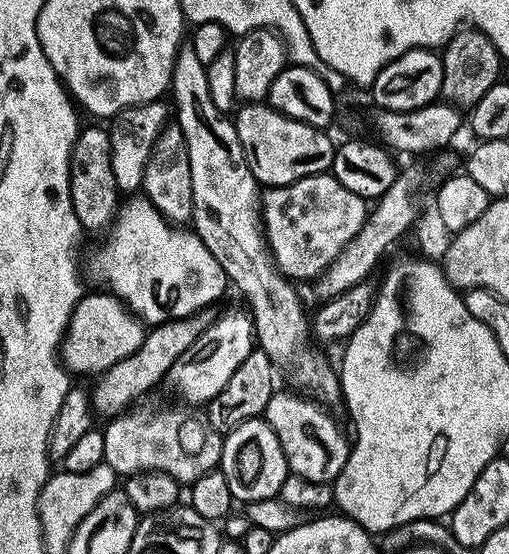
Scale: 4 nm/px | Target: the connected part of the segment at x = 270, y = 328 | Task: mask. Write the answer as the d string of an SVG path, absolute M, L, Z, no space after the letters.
M192 45L181 46L176 54L171 95L175 122L179 123L186 137L186 149L190 149L190 177L194 177L194 209L190 223L196 236L210 253L214 253L229 284L248 297L247 306L259 350L264 351L277 368L288 367L293 388L303 389L317 400L332 405L342 395L337 368L312 351L304 355L310 340L309 316L304 316L300 295L296 292L297 284L281 273L268 249L262 218L261 184L257 183L254 173L250 173L235 122L220 111L210 97L207 66L198 61Z

